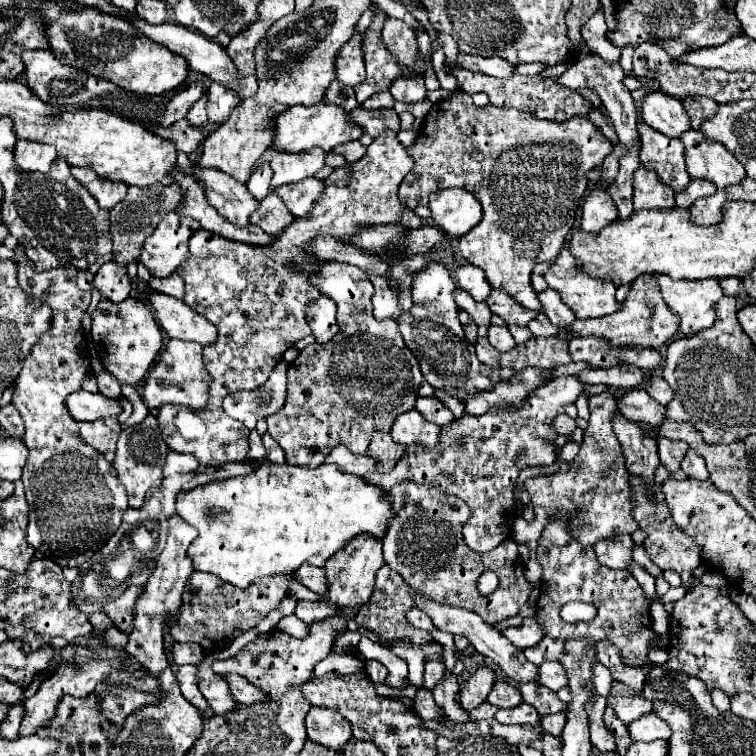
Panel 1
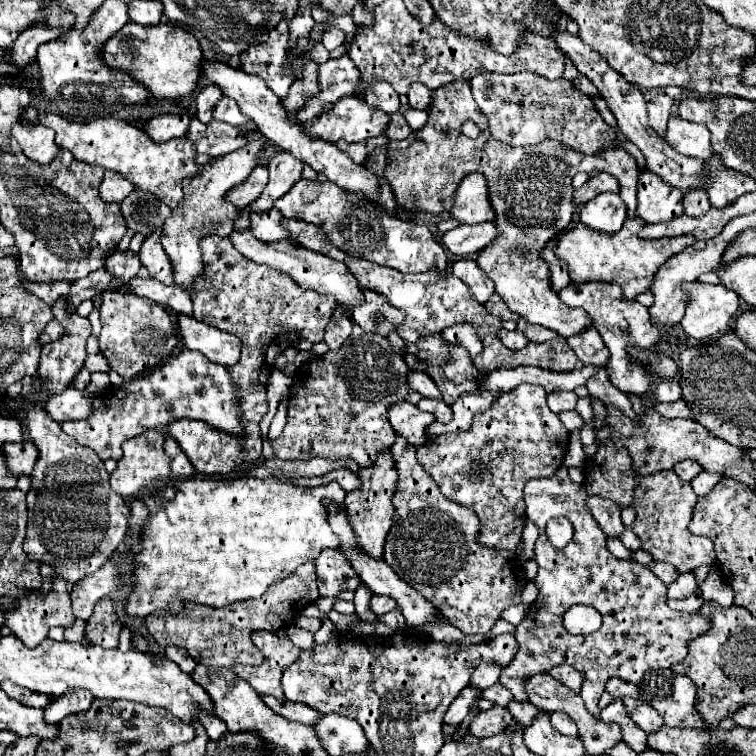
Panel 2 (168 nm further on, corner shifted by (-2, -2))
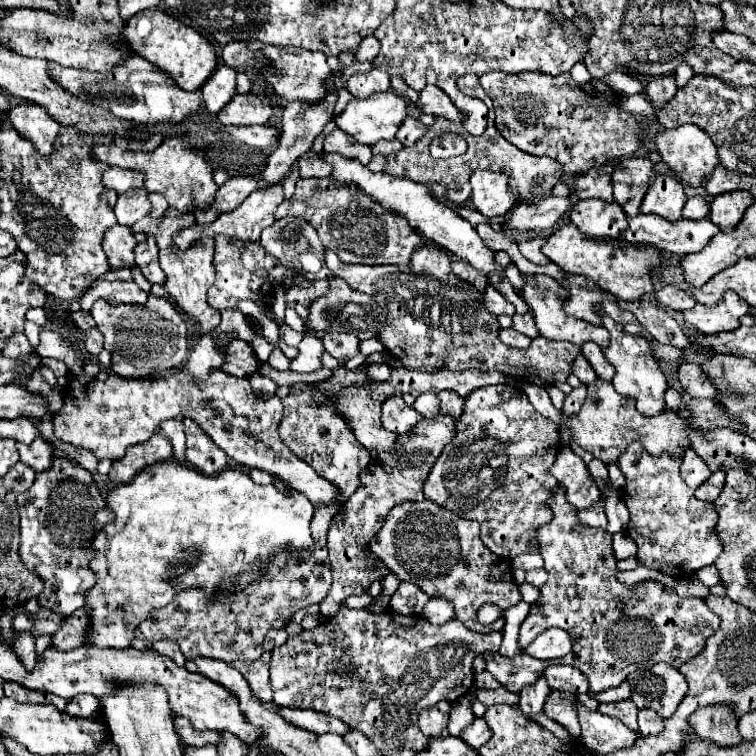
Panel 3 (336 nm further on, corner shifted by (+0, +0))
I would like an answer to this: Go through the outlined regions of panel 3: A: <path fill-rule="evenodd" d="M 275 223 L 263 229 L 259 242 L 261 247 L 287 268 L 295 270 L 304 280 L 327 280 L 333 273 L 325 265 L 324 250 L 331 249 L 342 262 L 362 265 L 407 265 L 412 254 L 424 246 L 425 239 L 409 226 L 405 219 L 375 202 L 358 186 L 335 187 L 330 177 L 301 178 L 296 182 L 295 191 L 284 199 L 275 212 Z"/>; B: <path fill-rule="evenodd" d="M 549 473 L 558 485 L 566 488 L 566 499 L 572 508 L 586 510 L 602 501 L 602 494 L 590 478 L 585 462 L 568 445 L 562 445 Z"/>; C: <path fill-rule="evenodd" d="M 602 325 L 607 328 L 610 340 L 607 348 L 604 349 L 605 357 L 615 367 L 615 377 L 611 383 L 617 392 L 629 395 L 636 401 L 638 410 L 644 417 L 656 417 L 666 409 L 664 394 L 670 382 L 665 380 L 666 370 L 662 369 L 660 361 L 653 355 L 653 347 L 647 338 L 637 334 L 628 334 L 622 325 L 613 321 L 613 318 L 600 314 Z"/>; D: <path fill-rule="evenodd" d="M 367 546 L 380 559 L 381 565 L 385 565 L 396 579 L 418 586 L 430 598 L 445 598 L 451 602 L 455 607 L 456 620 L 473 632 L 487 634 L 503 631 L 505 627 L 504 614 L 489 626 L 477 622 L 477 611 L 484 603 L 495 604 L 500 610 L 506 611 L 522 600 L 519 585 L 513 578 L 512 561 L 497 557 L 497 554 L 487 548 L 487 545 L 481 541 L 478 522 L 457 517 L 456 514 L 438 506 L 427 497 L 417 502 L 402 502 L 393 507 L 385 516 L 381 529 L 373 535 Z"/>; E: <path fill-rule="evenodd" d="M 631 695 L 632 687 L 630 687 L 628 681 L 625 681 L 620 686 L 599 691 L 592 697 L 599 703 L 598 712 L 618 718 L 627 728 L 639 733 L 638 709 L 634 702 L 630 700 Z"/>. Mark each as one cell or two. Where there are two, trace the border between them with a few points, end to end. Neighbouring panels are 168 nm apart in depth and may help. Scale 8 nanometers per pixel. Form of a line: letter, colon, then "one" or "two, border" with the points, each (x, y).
A: two, border (276, 219), (285, 215), (304, 219), (317, 232), (318, 238), (325, 249)
B: one
C: one
D: one
E: two, border (629, 699), (614, 701), (599, 703)

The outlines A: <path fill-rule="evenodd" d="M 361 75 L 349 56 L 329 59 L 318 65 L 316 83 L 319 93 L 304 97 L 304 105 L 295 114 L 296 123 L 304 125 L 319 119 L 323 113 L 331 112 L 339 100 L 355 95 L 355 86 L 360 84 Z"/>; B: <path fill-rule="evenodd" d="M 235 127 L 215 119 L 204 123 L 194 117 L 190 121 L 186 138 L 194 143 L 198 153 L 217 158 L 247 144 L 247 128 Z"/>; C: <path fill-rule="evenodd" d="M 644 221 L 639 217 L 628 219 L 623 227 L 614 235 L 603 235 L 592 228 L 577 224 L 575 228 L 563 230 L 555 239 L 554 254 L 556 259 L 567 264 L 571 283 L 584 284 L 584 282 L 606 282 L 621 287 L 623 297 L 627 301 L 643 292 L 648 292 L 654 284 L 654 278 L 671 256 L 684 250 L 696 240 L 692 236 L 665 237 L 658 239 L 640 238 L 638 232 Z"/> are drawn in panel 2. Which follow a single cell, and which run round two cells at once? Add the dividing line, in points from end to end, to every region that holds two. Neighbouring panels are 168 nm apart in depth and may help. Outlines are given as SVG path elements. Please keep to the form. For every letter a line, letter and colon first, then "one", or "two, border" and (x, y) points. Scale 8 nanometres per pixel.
A: one
B: one
C: one

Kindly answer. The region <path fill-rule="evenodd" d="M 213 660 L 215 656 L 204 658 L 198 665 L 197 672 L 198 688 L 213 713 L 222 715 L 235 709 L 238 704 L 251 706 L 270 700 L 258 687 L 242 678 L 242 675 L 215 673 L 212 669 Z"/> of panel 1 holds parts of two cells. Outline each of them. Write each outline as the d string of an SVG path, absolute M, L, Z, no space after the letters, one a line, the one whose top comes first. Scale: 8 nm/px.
M207 656L198 665L198 688L213 713L222 715L235 709L238 703L229 693L229 685L223 680L222 674L212 669L213 660L215 656Z
M239 674L222 675L223 680L229 685L229 693L238 704L251 706L253 704L268 702L270 699L261 693L258 687L253 686L249 681Z

